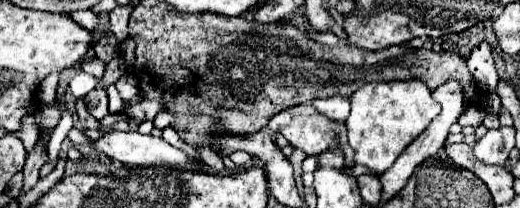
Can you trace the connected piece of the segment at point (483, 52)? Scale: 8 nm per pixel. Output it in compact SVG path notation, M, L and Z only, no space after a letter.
M480 43L470 57L466 59L470 73L474 75L474 81L478 83L478 87L486 93L486 105L484 111L486 113L498 113L502 103L500 97L496 93L496 85L498 85L498 75L494 69L494 61L492 61L492 53L490 53L490 45L488 43Z

